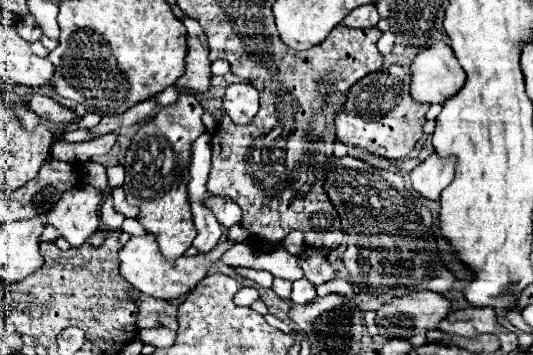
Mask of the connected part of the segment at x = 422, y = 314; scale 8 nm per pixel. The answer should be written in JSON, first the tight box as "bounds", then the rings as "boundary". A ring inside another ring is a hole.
{"bounds":[376,291,450,339],"boundary":[[[412,291],[408,295],[390,299],[376,311],[376,327],[378,333],[386,339],[410,339],[418,333],[426,333],[430,329],[436,329],[436,325],[448,315],[450,301],[442,295],[436,295],[432,291]]]}

